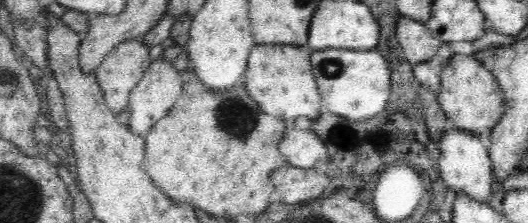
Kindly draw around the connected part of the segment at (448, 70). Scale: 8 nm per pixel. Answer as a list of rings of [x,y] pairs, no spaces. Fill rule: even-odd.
[[[454,54],[441,69],[441,87],[437,94],[440,109],[454,123],[454,127],[470,131],[478,137],[489,134],[500,121],[506,103],[502,88],[494,74],[486,69],[473,55]]]

